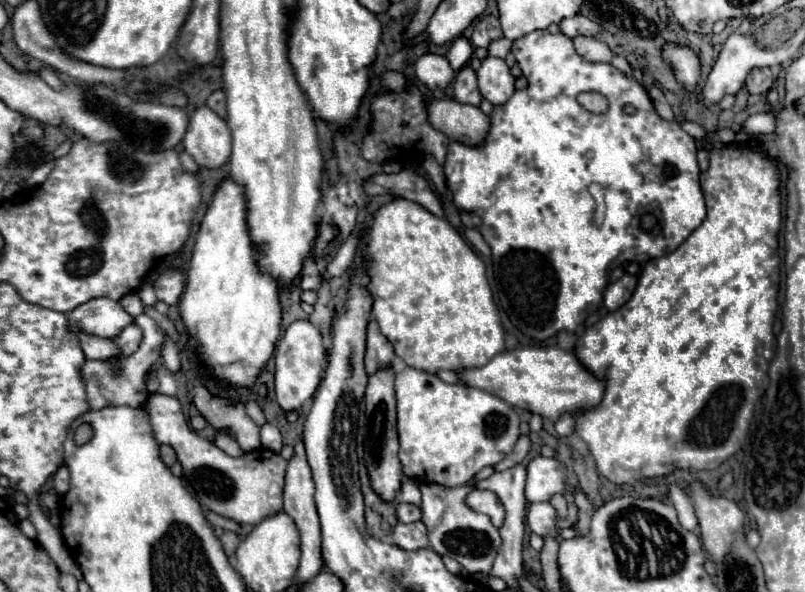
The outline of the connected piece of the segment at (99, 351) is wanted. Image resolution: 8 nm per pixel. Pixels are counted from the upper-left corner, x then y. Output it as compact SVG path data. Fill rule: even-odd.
M79 333L79 343L81 343L81 349L83 349L87 359L109 361L109 359L121 355L119 345L115 341L111 341L111 339L107 341L107 339L101 339L101 337L95 337L95 335Z

